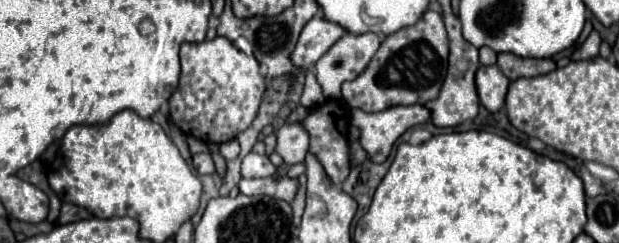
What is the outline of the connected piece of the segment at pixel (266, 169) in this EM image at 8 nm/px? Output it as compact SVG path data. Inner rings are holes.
M249 152L241 164L241 176L243 178L265 178L265 176L271 176L273 170L275 168L273 168L271 160L267 156L261 156L255 152Z

